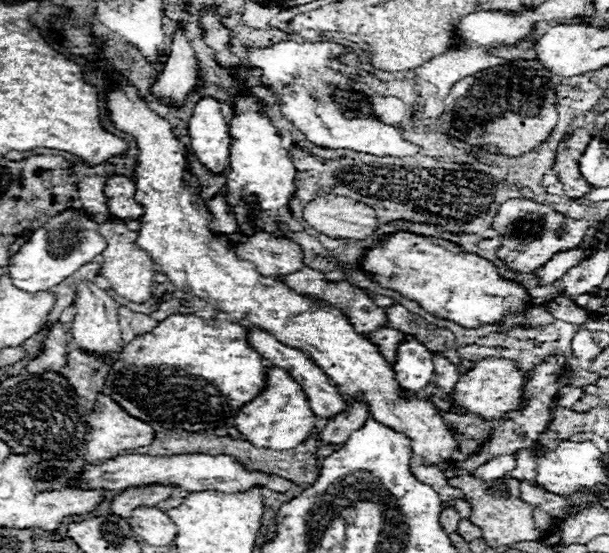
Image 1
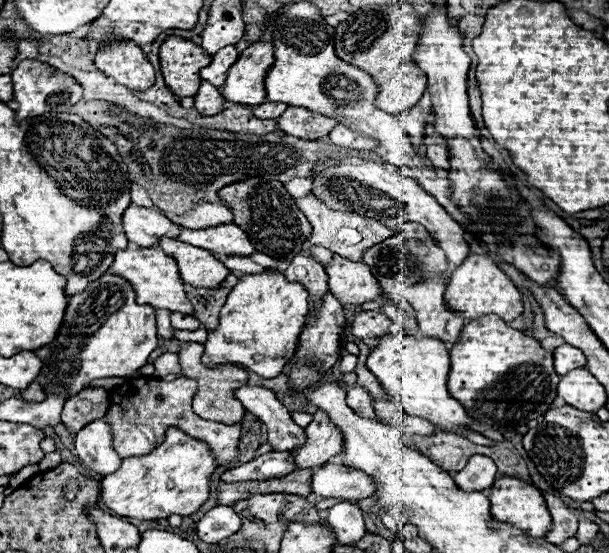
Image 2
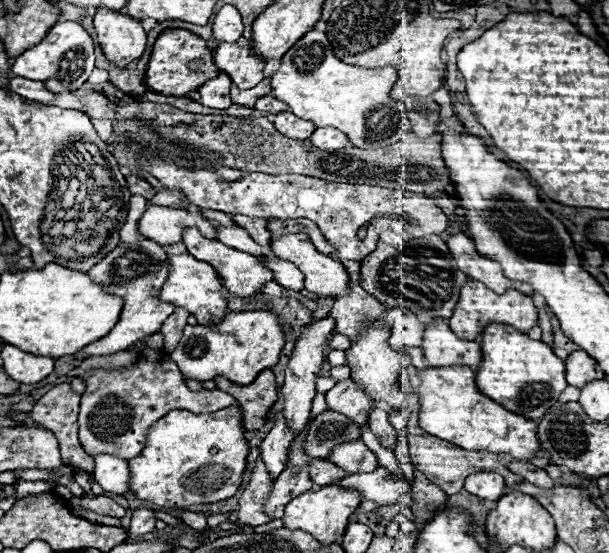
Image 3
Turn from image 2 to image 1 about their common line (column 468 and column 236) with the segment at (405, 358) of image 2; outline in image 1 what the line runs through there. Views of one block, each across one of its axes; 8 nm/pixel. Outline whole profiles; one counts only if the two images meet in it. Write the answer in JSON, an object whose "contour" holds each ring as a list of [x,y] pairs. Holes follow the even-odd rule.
{"contour":[[[268,368],[268,390],[264,390],[256,400],[246,404],[244,410],[234,418],[238,432],[252,442],[256,448],[268,450],[290,450],[308,440],[316,428],[316,414],[308,404],[308,396],[302,386],[282,368]]]}

